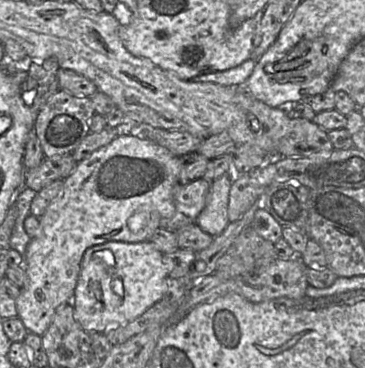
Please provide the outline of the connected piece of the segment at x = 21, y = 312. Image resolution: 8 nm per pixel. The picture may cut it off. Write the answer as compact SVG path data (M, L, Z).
M117 136L109 144L92 152L88 157L77 163L74 171L63 180L63 187L58 196L49 204L44 214L39 217L39 228L37 235L31 239L24 256L24 267L26 269L26 282L20 289L20 294L16 299L17 317L22 321L29 333L42 336L48 329L56 309L67 304L74 295L74 290L79 278L81 260L85 251L95 245L104 244L110 241L121 241L136 243L148 241L155 230L159 228L162 218L171 218L175 214L175 204L173 199L173 189L180 184L180 157L173 155L166 148L157 143L135 136Z

